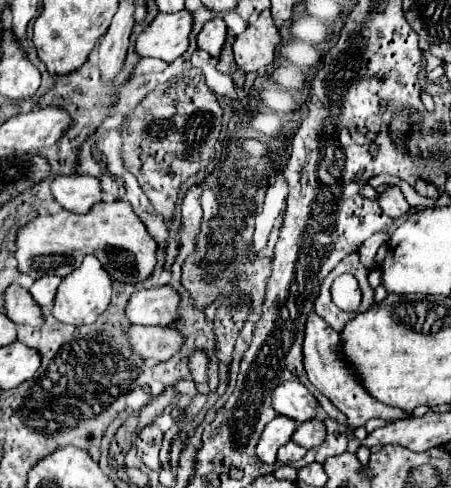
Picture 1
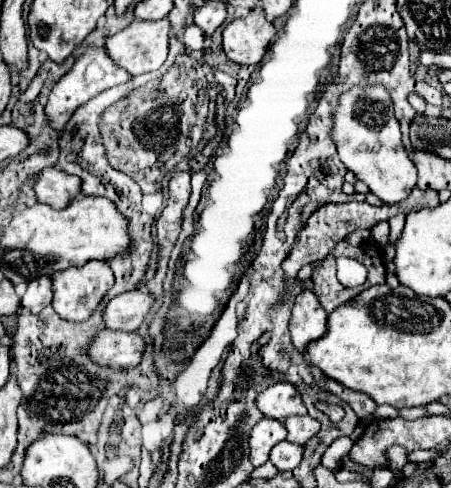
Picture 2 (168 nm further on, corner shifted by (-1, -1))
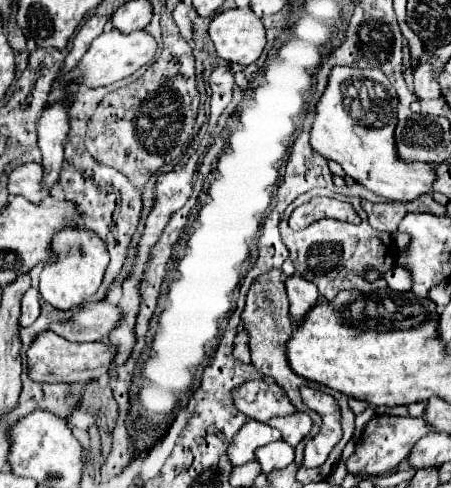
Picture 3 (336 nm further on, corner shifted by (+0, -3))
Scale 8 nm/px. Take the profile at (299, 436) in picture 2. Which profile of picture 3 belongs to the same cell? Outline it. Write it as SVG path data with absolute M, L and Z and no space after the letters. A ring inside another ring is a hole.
M295 411L293 415L285 415L285 417L275 417L269 419L269 425L281 431L281 439L287 441L289 445L297 445L309 431L311 431L311 419L305 413Z

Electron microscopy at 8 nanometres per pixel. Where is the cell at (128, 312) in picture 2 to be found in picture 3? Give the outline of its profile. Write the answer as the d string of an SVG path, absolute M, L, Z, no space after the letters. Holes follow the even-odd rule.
M107 301L85 303L71 319L57 321L49 325L49 331L65 337L67 341L99 341L111 329L117 327L121 319L121 311L117 305Z

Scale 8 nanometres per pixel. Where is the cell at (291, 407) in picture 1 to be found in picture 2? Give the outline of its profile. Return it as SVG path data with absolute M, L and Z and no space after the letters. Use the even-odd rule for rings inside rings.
M290 383L270 385L270 389L258 395L256 405L266 417L272 417L278 421L284 421L292 415L308 415L298 389Z

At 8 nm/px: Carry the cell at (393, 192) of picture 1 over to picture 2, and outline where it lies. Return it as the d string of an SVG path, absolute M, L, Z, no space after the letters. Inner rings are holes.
M354 87L342 95L334 115L332 139L344 165L370 187L370 191L386 205L400 203L416 185L416 167L402 143L400 123L390 107L390 95L384 87Z

